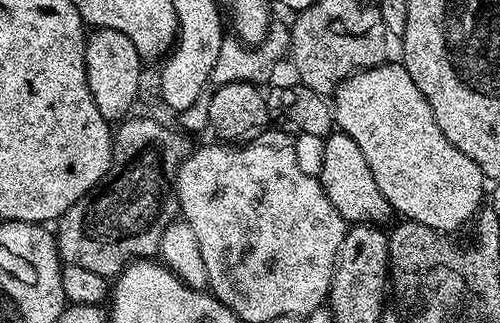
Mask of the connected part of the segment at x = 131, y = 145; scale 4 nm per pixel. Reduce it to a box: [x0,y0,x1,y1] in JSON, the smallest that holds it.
[57,116,189,279]

